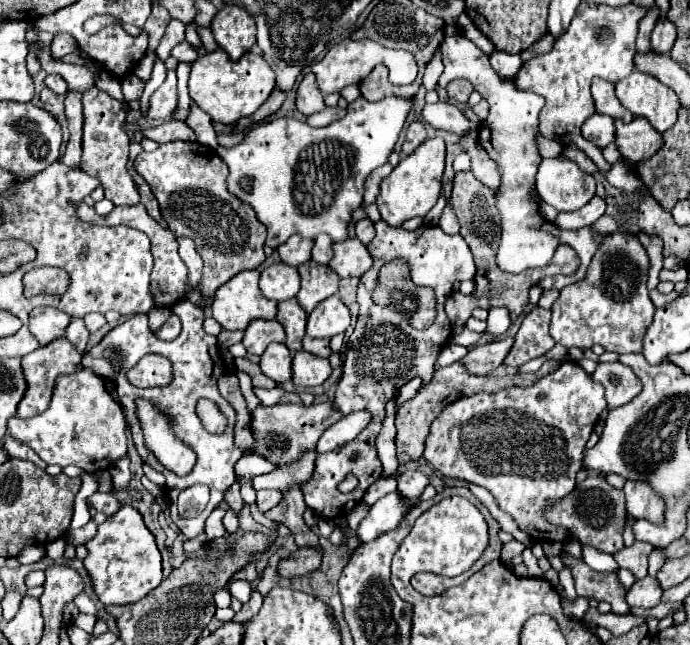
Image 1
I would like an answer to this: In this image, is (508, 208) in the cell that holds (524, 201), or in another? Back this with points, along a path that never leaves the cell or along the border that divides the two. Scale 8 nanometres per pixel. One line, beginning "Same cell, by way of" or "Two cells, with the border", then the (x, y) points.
Same cell, by way of (516, 205)

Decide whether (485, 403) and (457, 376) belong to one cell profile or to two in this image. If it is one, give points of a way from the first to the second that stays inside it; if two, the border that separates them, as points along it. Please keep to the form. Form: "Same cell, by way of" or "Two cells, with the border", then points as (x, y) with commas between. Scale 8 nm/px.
Two cells, with the border (431, 427), (433, 420), (449, 404), (464, 397), (474, 396), (479, 392), (500, 392), (512, 387), (528, 388), (536, 383)

